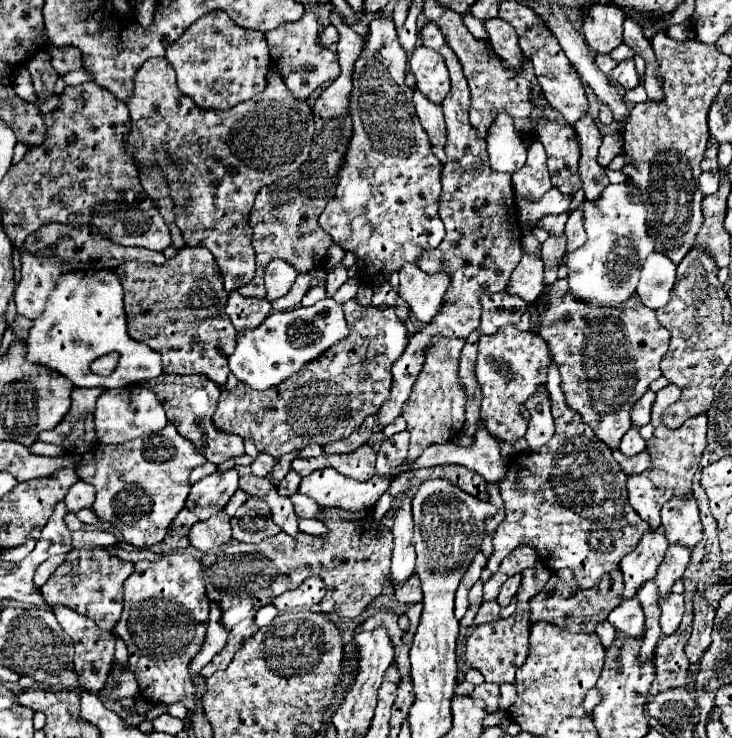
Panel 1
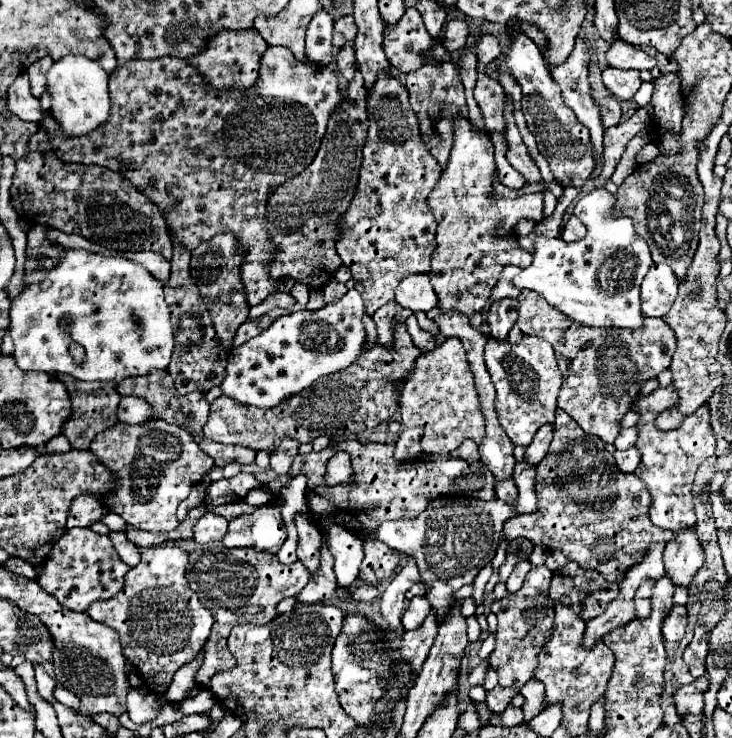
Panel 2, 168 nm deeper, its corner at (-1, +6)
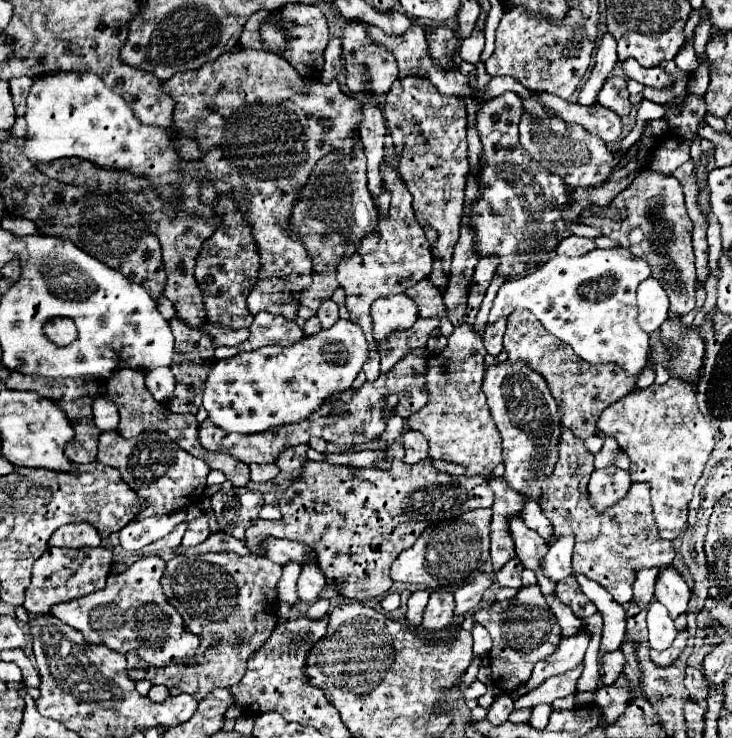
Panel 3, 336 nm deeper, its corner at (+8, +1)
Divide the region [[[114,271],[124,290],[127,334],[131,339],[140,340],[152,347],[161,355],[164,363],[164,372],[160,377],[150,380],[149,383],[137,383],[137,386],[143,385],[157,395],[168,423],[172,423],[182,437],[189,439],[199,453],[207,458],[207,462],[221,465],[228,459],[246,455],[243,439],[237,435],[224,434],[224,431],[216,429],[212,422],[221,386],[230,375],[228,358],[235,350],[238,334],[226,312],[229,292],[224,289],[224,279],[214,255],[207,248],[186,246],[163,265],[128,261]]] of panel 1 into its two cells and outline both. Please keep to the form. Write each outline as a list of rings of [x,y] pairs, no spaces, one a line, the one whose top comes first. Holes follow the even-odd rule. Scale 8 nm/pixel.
[[[184,247],[163,265],[128,261],[114,269],[124,290],[124,309],[127,317],[127,334],[157,351],[164,363],[164,372],[174,375],[200,374],[223,386],[230,375],[228,358],[235,350],[237,334],[226,312],[229,292],[224,289],[215,257],[203,247]]]
[[[163,372],[160,377],[150,380],[149,383],[137,383],[137,386],[142,385],[157,395],[168,423],[172,423],[182,437],[189,439],[199,453],[207,458],[207,462],[221,465],[228,459],[246,455],[243,439],[237,435],[224,434],[224,431],[219,431],[213,425],[213,413],[216,411],[222,390],[214,381],[200,374],[174,375]]]

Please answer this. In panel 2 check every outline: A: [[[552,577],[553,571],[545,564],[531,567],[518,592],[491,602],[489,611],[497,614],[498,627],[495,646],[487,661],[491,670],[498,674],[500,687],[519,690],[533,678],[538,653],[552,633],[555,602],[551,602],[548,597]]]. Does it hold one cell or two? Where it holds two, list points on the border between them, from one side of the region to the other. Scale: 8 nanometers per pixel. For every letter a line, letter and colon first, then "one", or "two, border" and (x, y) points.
A: one

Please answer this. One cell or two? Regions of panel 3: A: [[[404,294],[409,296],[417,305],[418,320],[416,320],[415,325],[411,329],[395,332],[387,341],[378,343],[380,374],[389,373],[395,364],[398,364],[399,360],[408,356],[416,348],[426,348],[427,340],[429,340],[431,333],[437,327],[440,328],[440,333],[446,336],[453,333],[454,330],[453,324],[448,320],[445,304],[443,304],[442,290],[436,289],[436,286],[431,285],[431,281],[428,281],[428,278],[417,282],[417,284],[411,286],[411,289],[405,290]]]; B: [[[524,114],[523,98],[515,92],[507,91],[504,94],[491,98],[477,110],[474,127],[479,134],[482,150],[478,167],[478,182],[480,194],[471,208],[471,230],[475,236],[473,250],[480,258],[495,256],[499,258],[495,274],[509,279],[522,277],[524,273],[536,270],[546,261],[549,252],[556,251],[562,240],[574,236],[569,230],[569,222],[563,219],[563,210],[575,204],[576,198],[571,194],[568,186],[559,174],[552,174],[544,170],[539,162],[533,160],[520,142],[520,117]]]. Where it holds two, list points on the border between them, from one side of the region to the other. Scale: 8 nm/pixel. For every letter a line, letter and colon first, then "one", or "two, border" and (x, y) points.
A: two, border (418, 317), (434, 316), (439, 321), (438, 327)
B: one

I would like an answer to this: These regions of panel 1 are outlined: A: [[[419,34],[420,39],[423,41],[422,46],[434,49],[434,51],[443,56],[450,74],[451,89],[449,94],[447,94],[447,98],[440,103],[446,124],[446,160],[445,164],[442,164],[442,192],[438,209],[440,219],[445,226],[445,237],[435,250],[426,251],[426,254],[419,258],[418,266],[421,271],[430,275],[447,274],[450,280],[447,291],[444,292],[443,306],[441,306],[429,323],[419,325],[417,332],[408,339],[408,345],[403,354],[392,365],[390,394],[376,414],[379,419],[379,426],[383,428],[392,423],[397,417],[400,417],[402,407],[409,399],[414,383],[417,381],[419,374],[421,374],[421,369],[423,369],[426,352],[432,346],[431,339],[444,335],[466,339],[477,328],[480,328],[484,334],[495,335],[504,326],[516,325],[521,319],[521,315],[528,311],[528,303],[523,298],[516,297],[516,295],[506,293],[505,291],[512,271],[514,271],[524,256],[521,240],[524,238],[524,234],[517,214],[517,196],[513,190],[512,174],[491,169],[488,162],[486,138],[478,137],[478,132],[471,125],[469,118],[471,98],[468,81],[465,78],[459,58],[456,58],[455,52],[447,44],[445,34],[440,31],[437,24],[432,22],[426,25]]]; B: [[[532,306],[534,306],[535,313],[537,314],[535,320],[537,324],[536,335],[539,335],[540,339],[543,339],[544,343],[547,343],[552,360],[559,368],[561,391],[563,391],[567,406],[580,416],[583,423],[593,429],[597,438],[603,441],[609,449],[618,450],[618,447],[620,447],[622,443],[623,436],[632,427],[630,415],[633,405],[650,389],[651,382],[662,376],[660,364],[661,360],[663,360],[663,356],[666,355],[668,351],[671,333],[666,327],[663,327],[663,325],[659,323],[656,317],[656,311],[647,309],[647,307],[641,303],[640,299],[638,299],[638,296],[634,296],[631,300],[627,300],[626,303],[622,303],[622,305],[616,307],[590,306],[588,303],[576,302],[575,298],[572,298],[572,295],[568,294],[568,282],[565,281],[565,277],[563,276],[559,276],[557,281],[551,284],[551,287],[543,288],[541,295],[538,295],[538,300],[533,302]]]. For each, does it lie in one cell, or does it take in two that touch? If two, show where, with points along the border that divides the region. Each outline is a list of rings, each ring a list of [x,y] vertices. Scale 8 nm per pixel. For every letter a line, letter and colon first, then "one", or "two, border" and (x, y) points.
A: two, border (504, 290), (485, 293), (479, 299), (481, 307), (480, 327)
B: one

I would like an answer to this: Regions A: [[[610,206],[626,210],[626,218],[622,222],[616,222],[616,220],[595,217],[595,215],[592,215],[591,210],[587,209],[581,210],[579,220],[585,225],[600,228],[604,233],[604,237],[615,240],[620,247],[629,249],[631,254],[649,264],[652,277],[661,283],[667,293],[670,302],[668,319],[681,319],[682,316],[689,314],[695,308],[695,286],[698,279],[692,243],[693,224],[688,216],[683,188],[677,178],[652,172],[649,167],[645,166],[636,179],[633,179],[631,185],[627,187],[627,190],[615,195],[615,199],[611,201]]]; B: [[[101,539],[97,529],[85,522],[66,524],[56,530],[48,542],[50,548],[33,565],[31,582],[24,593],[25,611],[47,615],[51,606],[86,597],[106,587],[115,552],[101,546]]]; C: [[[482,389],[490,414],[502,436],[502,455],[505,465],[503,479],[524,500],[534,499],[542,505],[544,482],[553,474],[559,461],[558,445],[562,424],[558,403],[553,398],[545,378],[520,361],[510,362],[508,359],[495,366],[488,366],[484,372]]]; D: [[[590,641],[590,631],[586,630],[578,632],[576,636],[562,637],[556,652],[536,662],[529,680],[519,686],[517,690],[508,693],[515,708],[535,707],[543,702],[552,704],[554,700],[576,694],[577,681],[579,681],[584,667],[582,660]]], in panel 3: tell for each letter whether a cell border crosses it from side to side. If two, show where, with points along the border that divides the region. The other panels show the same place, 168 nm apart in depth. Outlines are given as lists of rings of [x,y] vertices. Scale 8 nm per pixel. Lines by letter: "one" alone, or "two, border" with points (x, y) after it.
A: one
B: two, border (99, 545), (96, 547), (84, 546), (82, 548), (50, 547)
C: one
D: two, border (581, 663), (562, 674), (553, 675), (521, 695), (515, 702)

